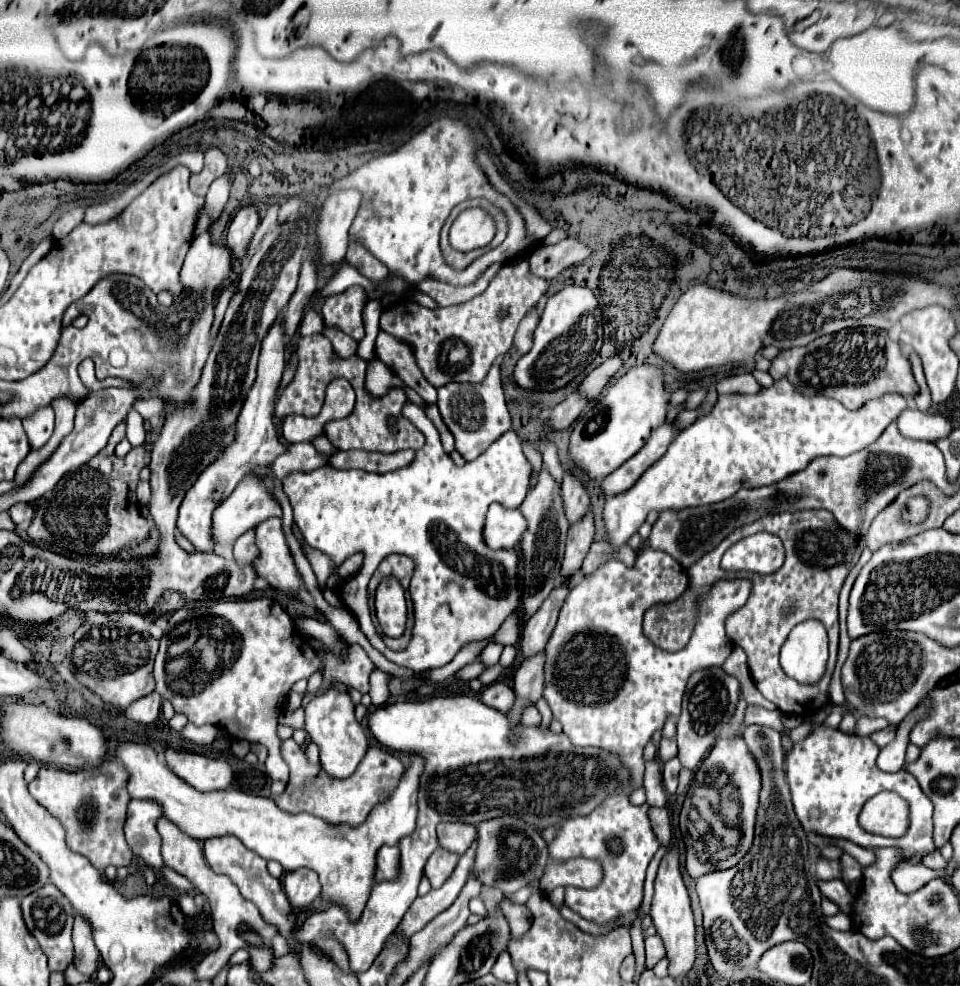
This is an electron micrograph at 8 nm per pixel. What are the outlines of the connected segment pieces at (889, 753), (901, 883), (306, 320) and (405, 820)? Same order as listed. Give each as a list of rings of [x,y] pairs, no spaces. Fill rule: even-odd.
[[[920,704],[918,710],[914,710],[910,714],[910,718],[906,718],[900,726],[898,726],[898,738],[894,742],[890,742],[888,746],[884,746],[878,754],[878,768],[882,768],[884,772],[898,772],[904,766],[904,752],[908,746],[908,732],[914,726],[914,722],[926,714],[926,706]]]
[[[918,858],[900,863],[891,873],[892,882],[900,892],[914,892],[932,878],[936,878],[936,872],[926,868]]]
[[[308,308],[302,322],[300,322],[300,336],[310,336],[310,334],[316,334],[316,332],[322,332],[324,330],[324,320],[322,316],[314,310],[314,308]]]
[[[124,742],[116,748],[116,758],[124,764],[126,772],[128,772],[128,784],[126,790],[130,794],[130,798],[138,798],[138,800],[152,800],[158,802],[162,806],[162,812],[168,820],[172,820],[174,824],[178,824],[186,834],[190,834],[196,840],[208,840],[214,836],[238,836],[242,838],[244,846],[248,846],[250,850],[254,850],[256,854],[260,854],[266,860],[276,860],[284,866],[284,870],[298,870],[298,868],[310,868],[316,870],[322,882],[322,898],[328,898],[334,904],[342,904],[352,920],[358,920],[364,904],[370,896],[370,888],[374,884],[372,876],[374,876],[374,856],[378,852],[380,846],[384,844],[398,844],[400,838],[410,836],[414,832],[416,826],[416,816],[418,816],[418,780],[422,776],[422,756],[412,756],[408,768],[404,770],[404,776],[398,780],[398,786],[388,794],[388,798],[384,802],[380,802],[378,808],[372,808],[372,812],[368,814],[366,822],[350,828],[350,826],[330,826],[326,822],[322,822],[320,818],[300,812],[300,814],[290,814],[284,812],[282,808],[276,806],[274,800],[270,798],[262,798],[262,796],[252,796],[252,794],[244,794],[240,790],[228,788],[228,790],[216,790],[216,792],[198,792],[194,788],[190,788],[188,782],[184,782],[182,778],[178,778],[154,752],[154,748],[150,744],[138,744],[138,742]]]

